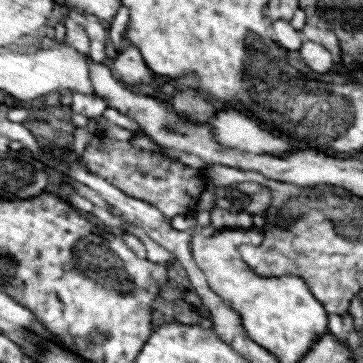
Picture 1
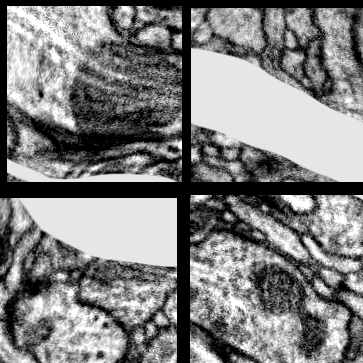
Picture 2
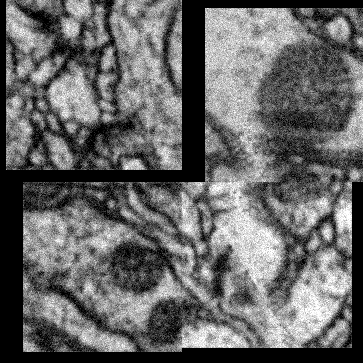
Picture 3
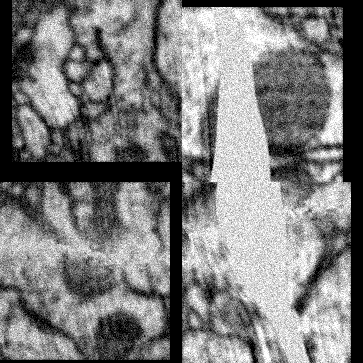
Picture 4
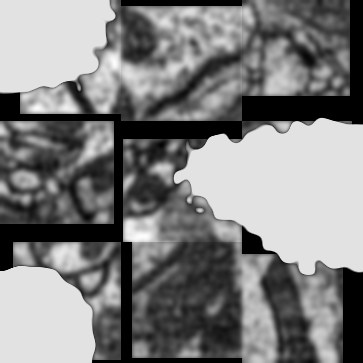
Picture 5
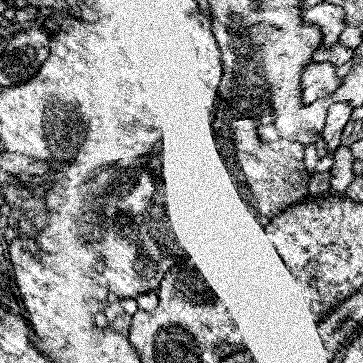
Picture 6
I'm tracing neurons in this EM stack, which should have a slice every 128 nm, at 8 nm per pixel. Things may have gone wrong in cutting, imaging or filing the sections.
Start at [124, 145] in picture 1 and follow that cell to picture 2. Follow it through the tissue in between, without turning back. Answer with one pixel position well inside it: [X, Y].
[356, 111]

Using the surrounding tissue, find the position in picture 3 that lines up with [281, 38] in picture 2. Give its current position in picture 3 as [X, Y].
[98, 67]

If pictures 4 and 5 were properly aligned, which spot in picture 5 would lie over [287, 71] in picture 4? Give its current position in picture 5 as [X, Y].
[186, 209]

